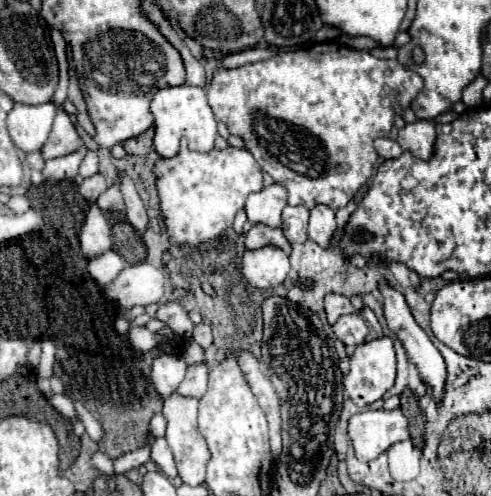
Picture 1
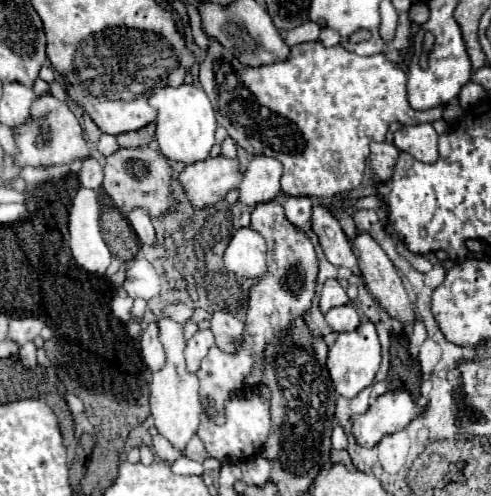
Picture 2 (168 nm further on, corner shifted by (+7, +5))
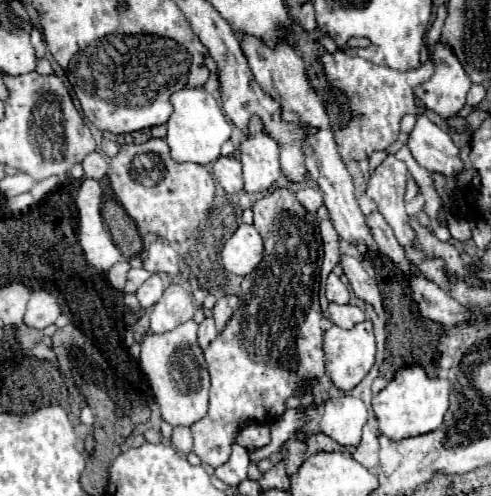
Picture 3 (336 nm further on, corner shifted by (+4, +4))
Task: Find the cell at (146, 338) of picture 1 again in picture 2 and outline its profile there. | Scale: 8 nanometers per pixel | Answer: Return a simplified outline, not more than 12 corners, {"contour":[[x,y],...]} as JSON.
{"contour":[[157,321],[167,363],[153,373],[157,431],[185,451],[199,427],[199,381],[183,325]]}

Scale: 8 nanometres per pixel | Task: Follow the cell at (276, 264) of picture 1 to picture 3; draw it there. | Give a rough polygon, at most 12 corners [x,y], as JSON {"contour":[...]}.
{"contour":[[240,224],[222,248],[222,266],[248,276],[262,260],[262,238]]}

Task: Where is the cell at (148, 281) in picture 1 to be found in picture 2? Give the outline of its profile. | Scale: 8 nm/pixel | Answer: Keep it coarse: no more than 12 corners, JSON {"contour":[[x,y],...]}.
{"contour":[[135,257],[127,269],[123,289],[129,297],[159,295],[155,267]]}

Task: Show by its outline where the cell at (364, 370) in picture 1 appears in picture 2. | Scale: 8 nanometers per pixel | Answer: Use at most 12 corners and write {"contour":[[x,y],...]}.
{"contour":[[373,323],[339,333],[327,369],[335,391],[357,397],[381,367]]}

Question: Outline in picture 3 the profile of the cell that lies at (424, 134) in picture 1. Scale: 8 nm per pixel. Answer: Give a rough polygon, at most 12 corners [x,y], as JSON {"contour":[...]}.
{"contour":[[418,114],[408,136],[416,162],[456,178],[464,170],[458,146]]}

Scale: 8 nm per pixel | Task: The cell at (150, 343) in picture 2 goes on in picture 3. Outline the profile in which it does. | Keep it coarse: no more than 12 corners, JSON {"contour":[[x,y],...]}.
{"contour":[[170,284],[150,314],[150,330],[190,320],[192,294]]}

